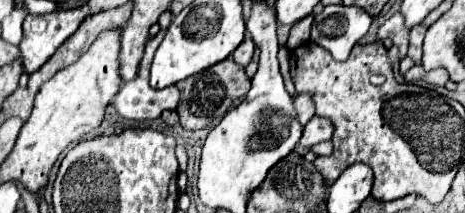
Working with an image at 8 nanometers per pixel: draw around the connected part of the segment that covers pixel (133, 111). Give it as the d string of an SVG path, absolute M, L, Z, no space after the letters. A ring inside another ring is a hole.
M159 31L153 39L147 41L145 55L139 67L137 79L131 83L123 83L119 93L113 99L113 105L117 113L125 119L157 119L165 109L175 109L179 103L179 89L177 87L165 87L165 89L153 89L149 85L149 67L153 61L153 53L157 51L159 43L163 41L165 31Z

